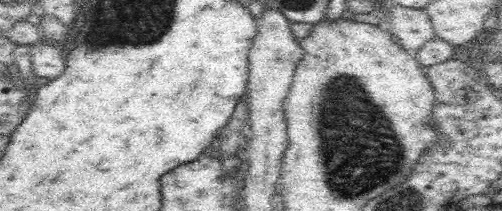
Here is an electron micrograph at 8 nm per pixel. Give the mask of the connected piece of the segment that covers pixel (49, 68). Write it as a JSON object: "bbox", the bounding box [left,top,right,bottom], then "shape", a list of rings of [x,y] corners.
{"bbox":[29,43,67,80],"shape":[[[40,43],[29,44],[29,55],[33,64],[35,76],[53,80],[58,78],[67,67],[62,51],[57,47],[50,47]]]}

